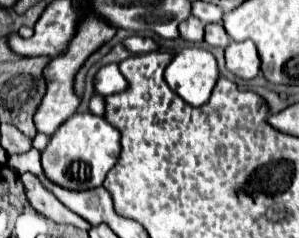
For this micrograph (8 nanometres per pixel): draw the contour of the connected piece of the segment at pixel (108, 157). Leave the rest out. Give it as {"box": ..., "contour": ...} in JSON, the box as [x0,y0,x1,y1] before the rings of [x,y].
{"box":[42,111,120,191],"contour":[[[86,111],[86,113],[76,113],[76,115],[68,117],[58,127],[58,131],[52,135],[48,147],[42,153],[42,167],[44,167],[44,175],[48,175],[48,179],[52,179],[52,183],[56,183],[60,187],[68,187],[70,191],[86,191],[86,189],[94,189],[94,187],[102,185],[102,181],[106,179],[106,173],[118,161],[118,155],[120,155],[120,133],[104,117],[98,117],[98,115]]]}

